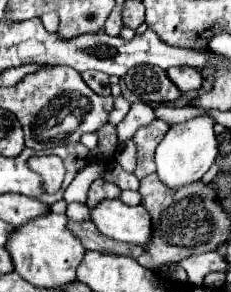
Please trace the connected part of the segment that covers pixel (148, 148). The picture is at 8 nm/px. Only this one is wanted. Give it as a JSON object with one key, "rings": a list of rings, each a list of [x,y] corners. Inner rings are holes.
{"rings":[[[152,121],[146,127],[140,127],[134,133],[134,143],[138,147],[138,163],[136,163],[136,177],[142,179],[150,173],[156,171],[154,167],[154,151],[158,147],[158,143],[162,141],[162,137],[166,135],[166,131],[170,129],[170,125],[166,121]]]}

